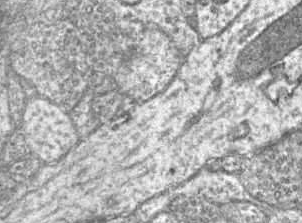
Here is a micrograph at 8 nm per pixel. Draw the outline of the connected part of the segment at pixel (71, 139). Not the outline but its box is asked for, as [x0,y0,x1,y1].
[20,95,79,164]

